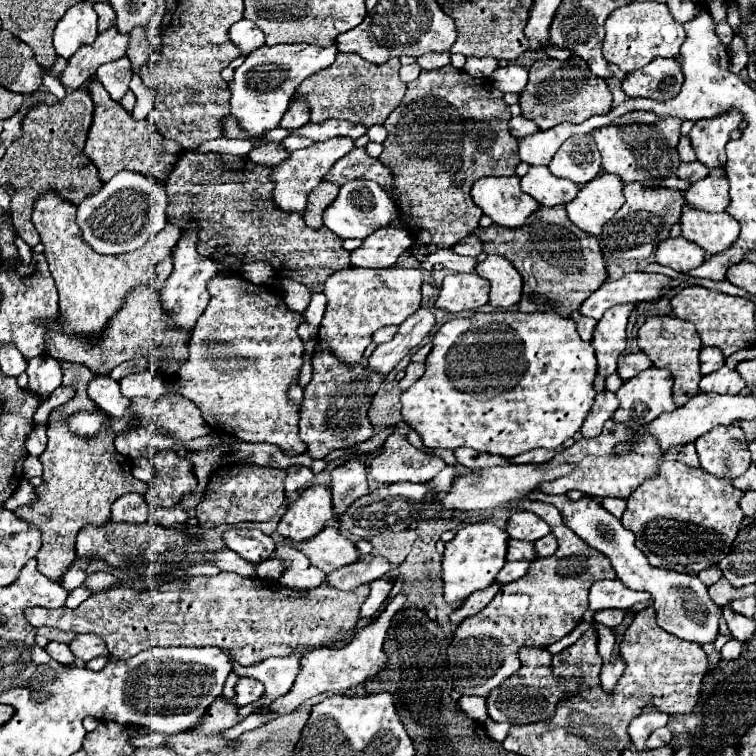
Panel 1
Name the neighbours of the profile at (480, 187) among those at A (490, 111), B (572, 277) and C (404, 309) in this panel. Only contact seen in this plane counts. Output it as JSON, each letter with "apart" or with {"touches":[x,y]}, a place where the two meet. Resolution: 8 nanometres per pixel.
{"A":{"touches":[480,178]},"B":{"touches":[518,226]},"C":"apart"}

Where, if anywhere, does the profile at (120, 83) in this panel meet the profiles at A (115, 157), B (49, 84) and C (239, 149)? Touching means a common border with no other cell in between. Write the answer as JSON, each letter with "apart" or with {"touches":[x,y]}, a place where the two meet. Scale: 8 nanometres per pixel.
{"A":{"touches":[106,90]},"B":"apart","C":"apart"}

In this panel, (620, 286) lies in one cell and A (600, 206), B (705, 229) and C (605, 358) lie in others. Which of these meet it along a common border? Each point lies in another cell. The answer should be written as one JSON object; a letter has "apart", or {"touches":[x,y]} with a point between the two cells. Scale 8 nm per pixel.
{"A":"apart","B":"apart","C":{"touches":[614,306]}}

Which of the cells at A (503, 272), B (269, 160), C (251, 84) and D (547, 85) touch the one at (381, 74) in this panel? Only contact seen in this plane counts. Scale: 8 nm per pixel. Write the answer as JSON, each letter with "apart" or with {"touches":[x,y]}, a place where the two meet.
{"A":"apart","B":"apart","C":{"touches":[313,74]},"D":"apart"}

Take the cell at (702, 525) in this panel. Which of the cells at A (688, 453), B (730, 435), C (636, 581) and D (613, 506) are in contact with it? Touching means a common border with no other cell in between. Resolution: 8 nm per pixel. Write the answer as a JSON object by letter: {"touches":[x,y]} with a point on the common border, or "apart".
{"A":{"touches":[687,464]},"B":{"touches":[715,474]},"C":{"touches":[647,557]},"D":{"touches":[625,509]}}

